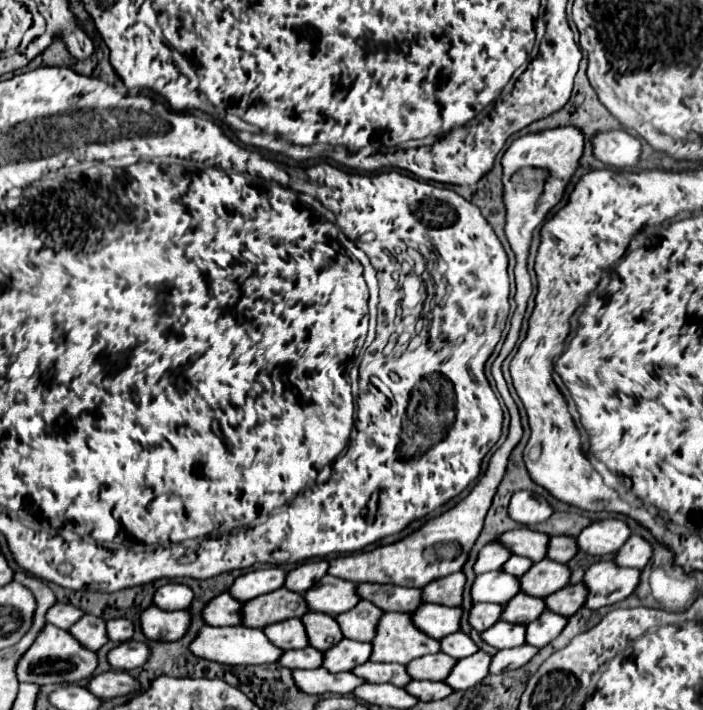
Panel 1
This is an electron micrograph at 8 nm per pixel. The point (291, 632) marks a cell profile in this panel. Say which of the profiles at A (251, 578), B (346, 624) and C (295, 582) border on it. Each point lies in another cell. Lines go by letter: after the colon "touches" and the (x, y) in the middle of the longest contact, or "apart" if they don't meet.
A: apart
B: apart
C: apart

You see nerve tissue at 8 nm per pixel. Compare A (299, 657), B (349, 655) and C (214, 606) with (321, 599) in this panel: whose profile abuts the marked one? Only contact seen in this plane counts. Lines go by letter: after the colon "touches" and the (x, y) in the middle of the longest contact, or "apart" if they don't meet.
A: apart
B: apart
C: apart

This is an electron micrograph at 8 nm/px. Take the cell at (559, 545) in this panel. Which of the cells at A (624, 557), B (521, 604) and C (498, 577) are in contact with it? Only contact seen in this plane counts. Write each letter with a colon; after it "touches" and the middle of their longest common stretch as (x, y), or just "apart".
A: apart
B: apart
C: apart

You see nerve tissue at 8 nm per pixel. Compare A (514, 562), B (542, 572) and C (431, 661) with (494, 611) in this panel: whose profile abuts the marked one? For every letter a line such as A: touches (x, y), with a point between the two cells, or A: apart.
A: apart
B: apart
C: apart

